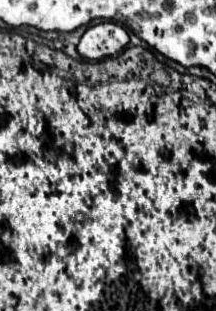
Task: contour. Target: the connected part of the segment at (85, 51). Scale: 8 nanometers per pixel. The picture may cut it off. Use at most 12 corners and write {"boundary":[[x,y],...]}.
{"boundary":[[117,23],[89,27],[77,53],[101,59],[119,53],[129,33]]}

